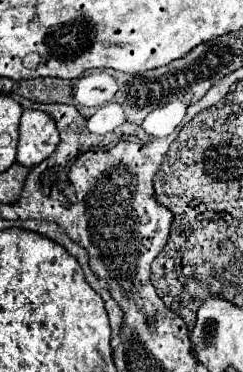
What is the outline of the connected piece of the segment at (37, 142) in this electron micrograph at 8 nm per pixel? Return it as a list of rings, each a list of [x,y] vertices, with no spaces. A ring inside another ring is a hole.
[[[25,109],[19,125],[19,143],[17,143],[17,163],[25,167],[39,165],[47,159],[59,143],[59,131],[55,121],[35,109]]]

